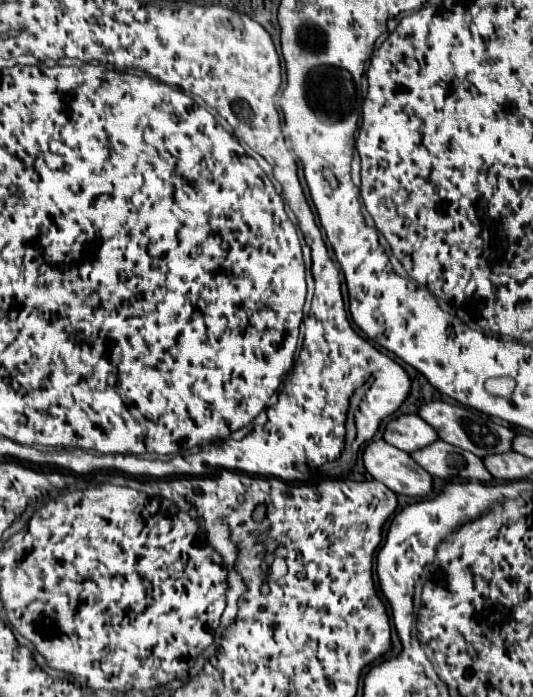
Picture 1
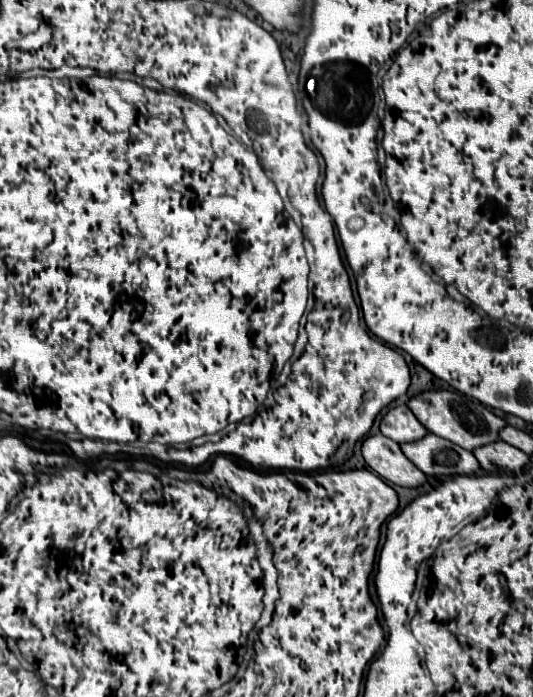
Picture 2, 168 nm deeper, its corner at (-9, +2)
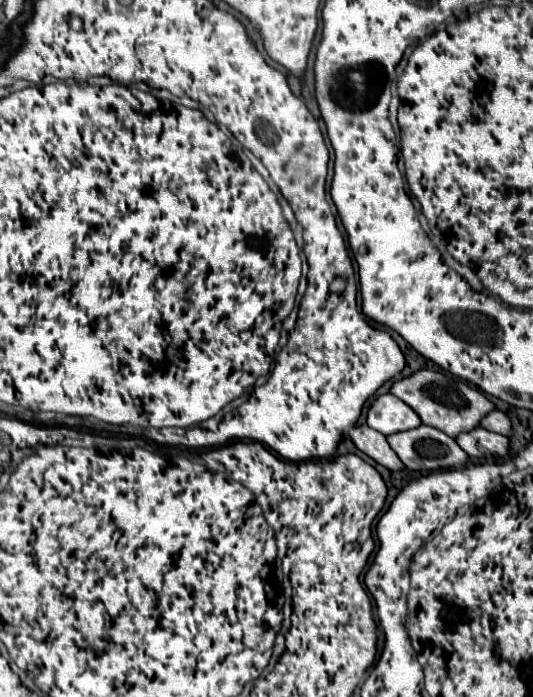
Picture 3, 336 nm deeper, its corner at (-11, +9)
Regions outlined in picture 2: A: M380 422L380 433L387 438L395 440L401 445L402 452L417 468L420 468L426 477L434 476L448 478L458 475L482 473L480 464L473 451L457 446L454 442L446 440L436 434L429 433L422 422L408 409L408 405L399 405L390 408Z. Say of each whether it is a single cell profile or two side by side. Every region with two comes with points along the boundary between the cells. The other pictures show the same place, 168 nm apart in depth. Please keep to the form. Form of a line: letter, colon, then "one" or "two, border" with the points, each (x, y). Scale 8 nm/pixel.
A: two, border (428, 432), (416, 441), (407, 441), (400, 444)

